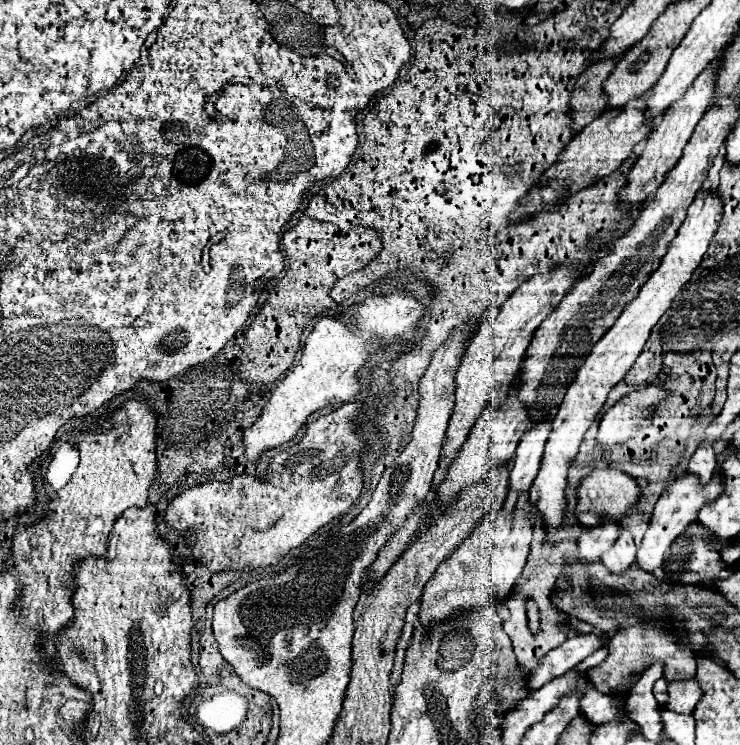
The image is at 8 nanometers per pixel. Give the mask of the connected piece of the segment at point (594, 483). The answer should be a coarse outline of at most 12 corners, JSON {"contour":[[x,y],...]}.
{"contour":[[594,470],[578,488],[582,524],[628,516],[640,484],[622,470]]}

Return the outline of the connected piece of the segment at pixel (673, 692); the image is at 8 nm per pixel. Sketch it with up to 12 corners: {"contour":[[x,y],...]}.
{"contour":[[694,678],[670,682],[666,708],[692,714],[702,696]]}

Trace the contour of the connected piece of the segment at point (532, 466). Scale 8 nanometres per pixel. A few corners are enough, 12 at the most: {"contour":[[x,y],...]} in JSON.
{"contour":[[550,426],[526,430],[510,468],[510,490],[530,488]]}

